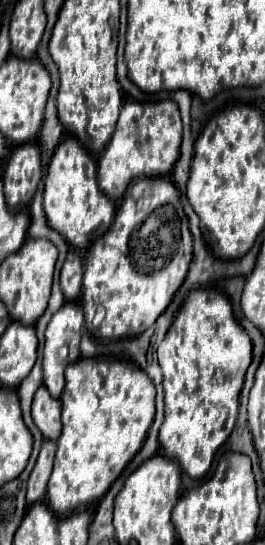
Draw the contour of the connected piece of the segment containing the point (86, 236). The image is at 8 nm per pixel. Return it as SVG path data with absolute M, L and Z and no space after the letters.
M74 137L64 139L54 151L44 181L44 213L48 225L56 229L72 247L86 249L98 235L104 235L114 219L116 205L102 195L96 183L96 165Z

